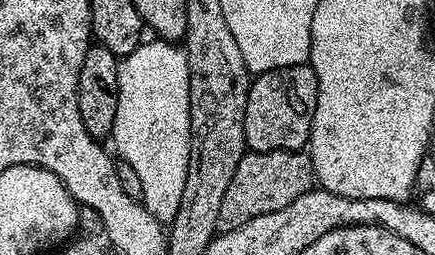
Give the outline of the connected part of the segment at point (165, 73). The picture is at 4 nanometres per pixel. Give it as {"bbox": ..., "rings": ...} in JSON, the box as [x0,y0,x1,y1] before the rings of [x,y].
{"bbox":[111,40,191,224],"rings":[[[169,40],[142,41],[117,67],[117,111],[111,142],[121,153],[120,161],[135,168],[143,184],[143,205],[162,224],[172,223],[185,196],[188,164],[191,161],[188,56],[180,45]]]}

